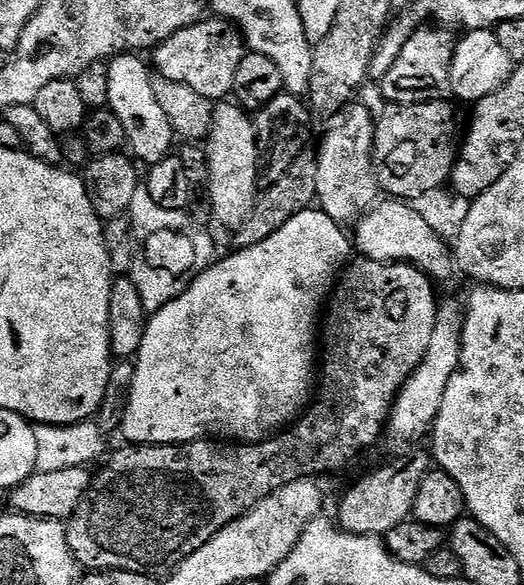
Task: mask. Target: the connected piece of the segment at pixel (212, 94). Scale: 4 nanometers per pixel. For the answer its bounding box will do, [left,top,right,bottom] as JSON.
[150,16,246,100]

